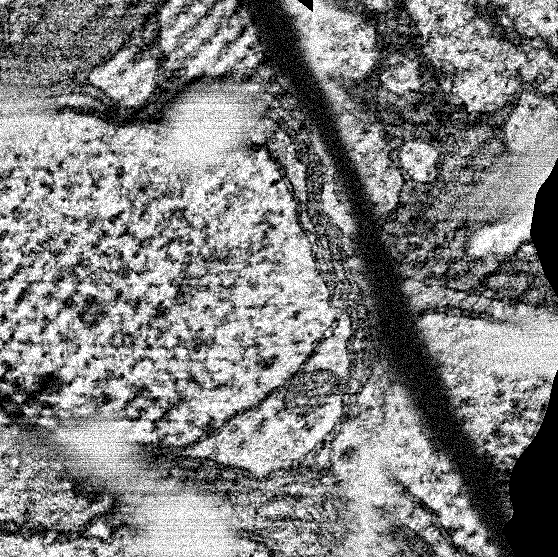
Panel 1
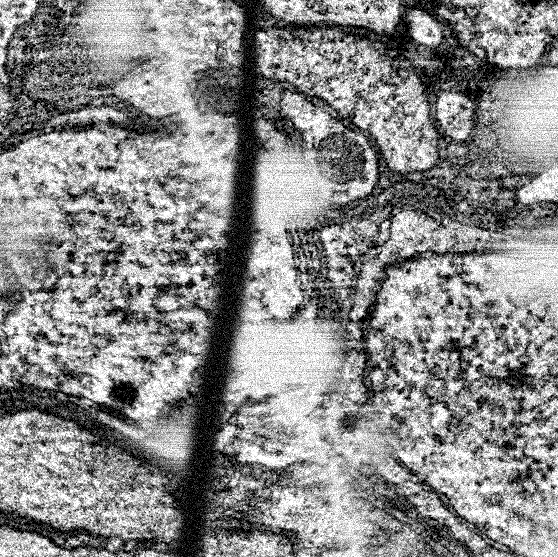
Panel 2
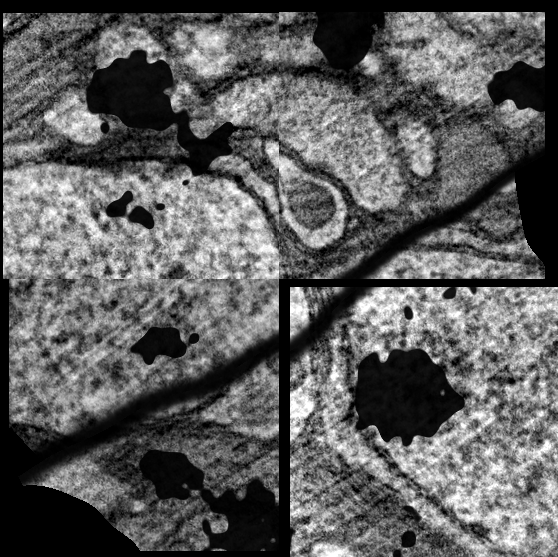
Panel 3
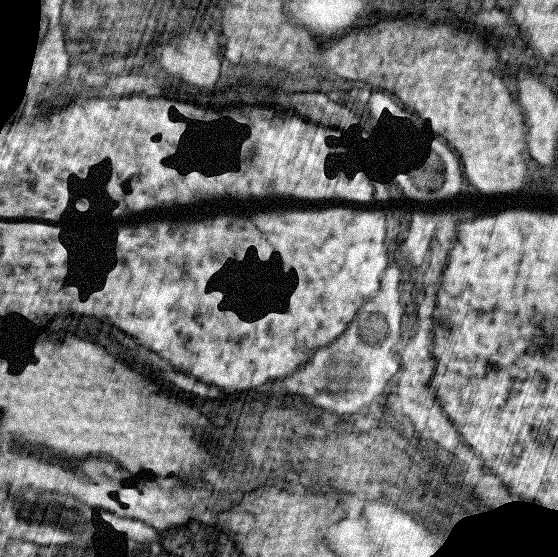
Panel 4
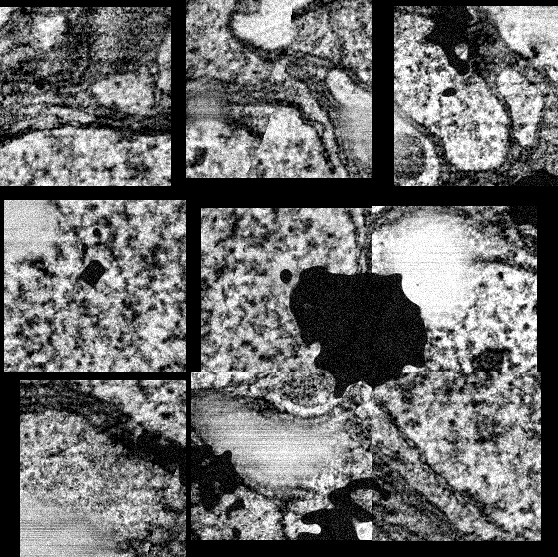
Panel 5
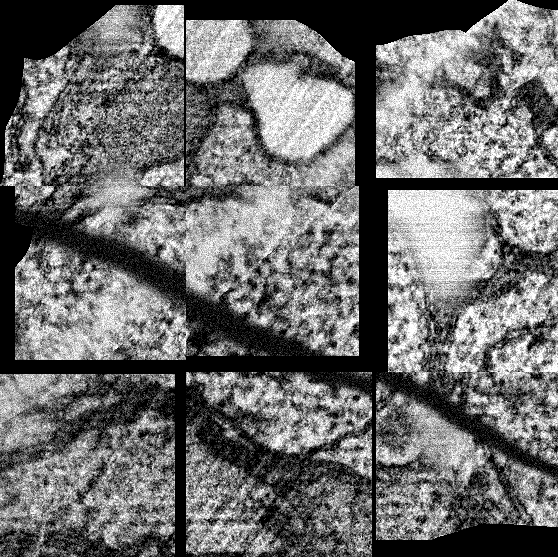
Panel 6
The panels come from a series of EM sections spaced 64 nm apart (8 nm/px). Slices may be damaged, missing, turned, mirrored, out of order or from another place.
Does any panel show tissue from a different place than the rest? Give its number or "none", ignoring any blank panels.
none

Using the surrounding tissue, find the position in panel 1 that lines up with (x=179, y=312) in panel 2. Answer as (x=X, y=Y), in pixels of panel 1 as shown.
(x=110, y=305)

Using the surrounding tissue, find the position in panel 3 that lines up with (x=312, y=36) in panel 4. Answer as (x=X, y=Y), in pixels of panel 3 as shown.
(x=195, y=89)

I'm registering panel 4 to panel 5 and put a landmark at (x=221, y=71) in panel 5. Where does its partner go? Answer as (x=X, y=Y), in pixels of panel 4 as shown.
(x=274, y=59)

